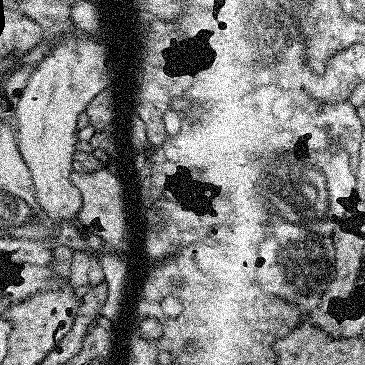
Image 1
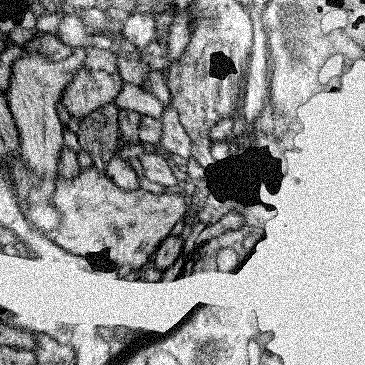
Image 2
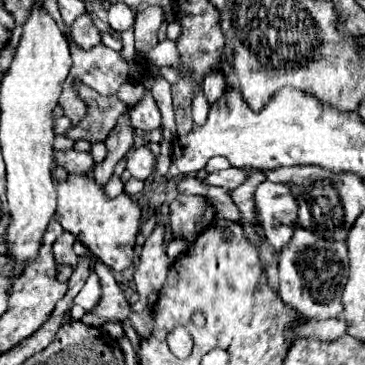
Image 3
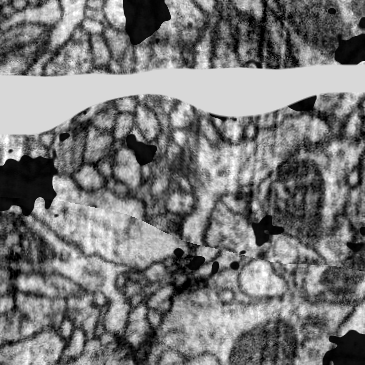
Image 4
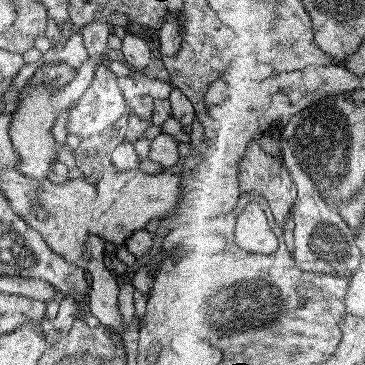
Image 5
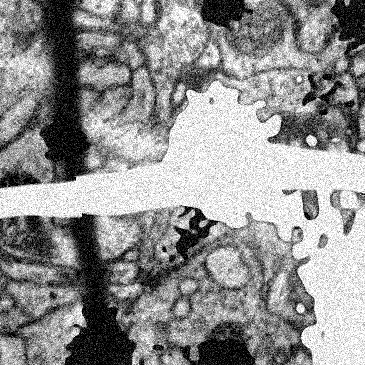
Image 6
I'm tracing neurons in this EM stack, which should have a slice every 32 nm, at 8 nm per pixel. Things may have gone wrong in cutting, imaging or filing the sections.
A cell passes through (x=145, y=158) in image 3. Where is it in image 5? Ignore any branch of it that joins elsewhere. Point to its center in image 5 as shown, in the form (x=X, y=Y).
(x=164, y=149)

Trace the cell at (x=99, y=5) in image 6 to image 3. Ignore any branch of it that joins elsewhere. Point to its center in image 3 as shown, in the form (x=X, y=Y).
(x=121, y=18)

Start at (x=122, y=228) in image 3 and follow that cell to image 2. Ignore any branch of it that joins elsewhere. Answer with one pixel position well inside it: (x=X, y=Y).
(x=99, y=224)

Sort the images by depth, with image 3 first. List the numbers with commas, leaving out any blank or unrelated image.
3, 1, 6, 2, 5, 4

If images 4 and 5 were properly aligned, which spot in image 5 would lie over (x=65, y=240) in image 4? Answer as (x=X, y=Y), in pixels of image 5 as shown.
(x=52, y=248)

